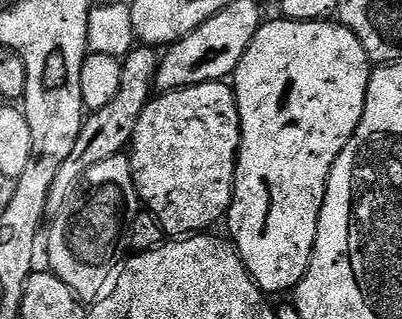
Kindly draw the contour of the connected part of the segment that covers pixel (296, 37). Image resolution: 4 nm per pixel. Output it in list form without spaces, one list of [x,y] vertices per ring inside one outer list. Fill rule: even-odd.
[[[276,18],[270,23],[262,22],[231,76],[241,118],[241,149],[237,152],[237,175],[233,178],[233,204],[227,212],[228,234],[249,276],[266,293],[292,292],[305,278],[331,169],[363,117],[371,74],[368,53],[344,23],[300,23]]]

